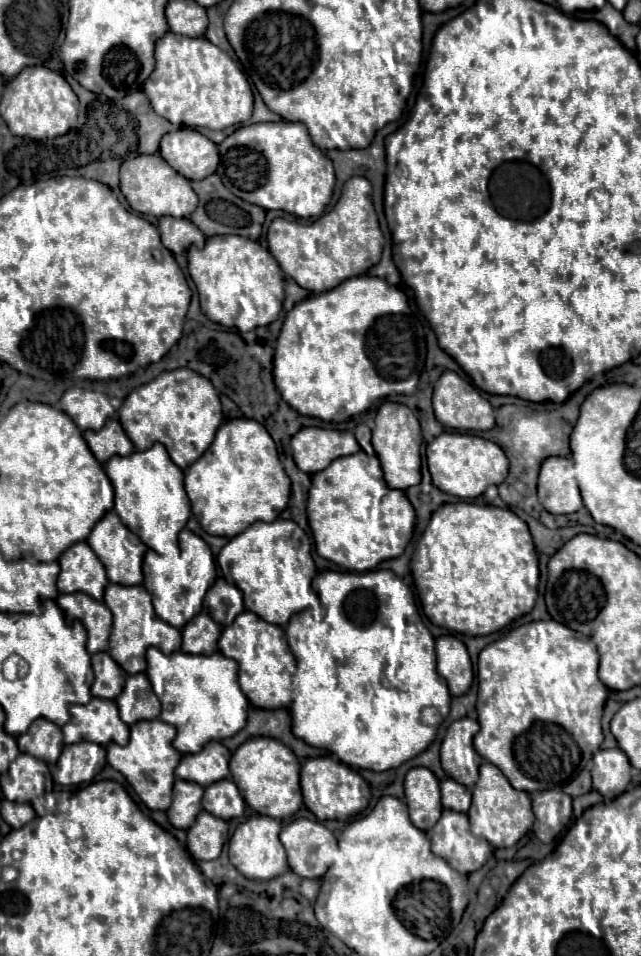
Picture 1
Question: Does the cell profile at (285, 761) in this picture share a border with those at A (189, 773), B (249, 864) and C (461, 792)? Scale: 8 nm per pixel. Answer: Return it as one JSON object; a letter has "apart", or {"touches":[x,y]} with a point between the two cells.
{"A":{"touches":[228,765]},"B":{"touches":[269,816]},"C":"apart"}

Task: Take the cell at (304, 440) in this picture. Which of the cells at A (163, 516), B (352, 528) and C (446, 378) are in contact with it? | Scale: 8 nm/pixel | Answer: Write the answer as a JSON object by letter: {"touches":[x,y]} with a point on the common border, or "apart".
{"A":"apart","B":{"touches":[334,460]},"C":"apart"}

